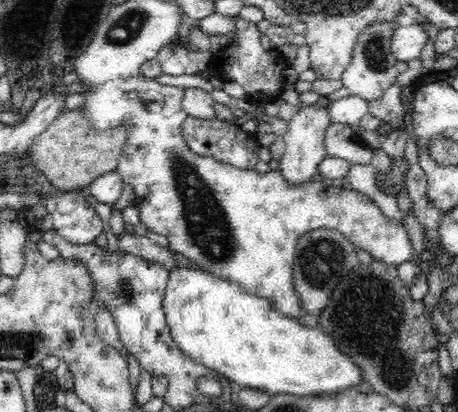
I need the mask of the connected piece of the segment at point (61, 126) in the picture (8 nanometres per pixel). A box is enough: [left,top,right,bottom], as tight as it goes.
[28,109,125,192]

